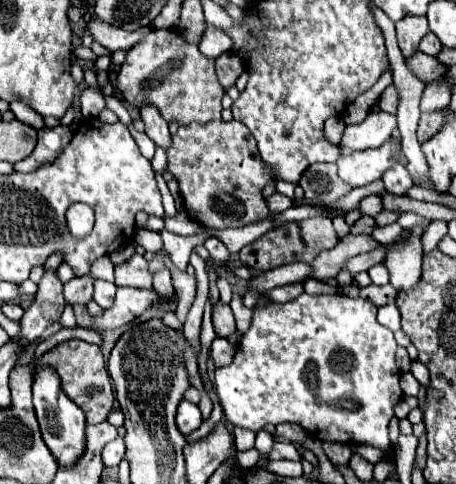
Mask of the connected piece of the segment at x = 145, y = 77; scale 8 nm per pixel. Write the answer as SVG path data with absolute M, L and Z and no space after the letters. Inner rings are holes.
M152 29L142 37L136 47L126 55L126 61L120 67L116 89L120 91L122 101L142 107L154 105L164 111L168 123L190 125L190 123L208 123L220 119L224 89L218 83L214 59L208 59L200 53L198 45L188 43L178 29Z

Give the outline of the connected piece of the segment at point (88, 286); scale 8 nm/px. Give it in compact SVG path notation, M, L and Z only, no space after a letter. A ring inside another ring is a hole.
M84 275L84 277L74 277L68 283L64 283L64 299L68 303L88 303L94 293L94 281L96 277Z

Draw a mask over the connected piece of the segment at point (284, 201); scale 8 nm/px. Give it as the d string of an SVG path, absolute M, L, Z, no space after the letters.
M274 193L274 195L270 195L270 197L266 199L266 205L268 205L270 213L282 213L282 211L286 211L288 207L292 207L294 203L292 203L292 199L288 199L286 195Z

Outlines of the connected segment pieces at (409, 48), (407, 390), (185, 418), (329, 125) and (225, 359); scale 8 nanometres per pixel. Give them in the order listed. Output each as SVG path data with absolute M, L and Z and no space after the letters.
M404 17L396 23L398 45L406 59L418 51L418 43L426 33L430 33L426 17Z
M402 373L402 379L400 379L400 385L402 385L402 391L404 395L412 395L416 397L418 395L418 389L420 389L420 383L410 375L410 373Z
M186 399L180 401L178 413L176 413L176 423L178 423L178 429L180 429L182 435L188 435L194 429L198 429L202 425L202 415L200 415L198 405L194 405Z
M337 117L328 118L324 124L324 134L326 139L330 143L338 145L338 143L340 143L340 139L342 138L344 128L345 123L342 119Z
M220 337L214 339L214 343L212 343L212 359L214 359L216 367L228 365L232 361L234 353L236 353L236 349L228 339L220 339Z

